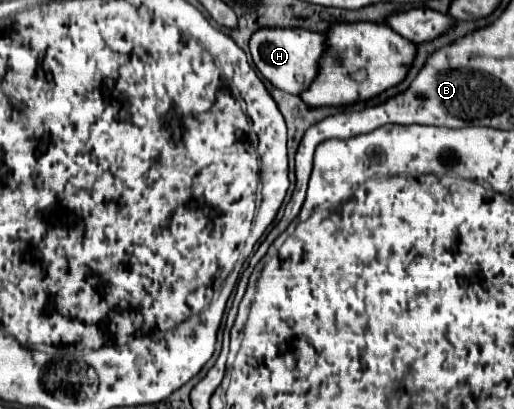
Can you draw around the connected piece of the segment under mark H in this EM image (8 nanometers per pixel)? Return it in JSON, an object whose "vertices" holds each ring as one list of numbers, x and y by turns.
{"vertices":[[259,29,251,37,251,57,261,75,271,81,277,89,301,95,311,87,319,73,319,61,327,51,327,37,307,29]]}

